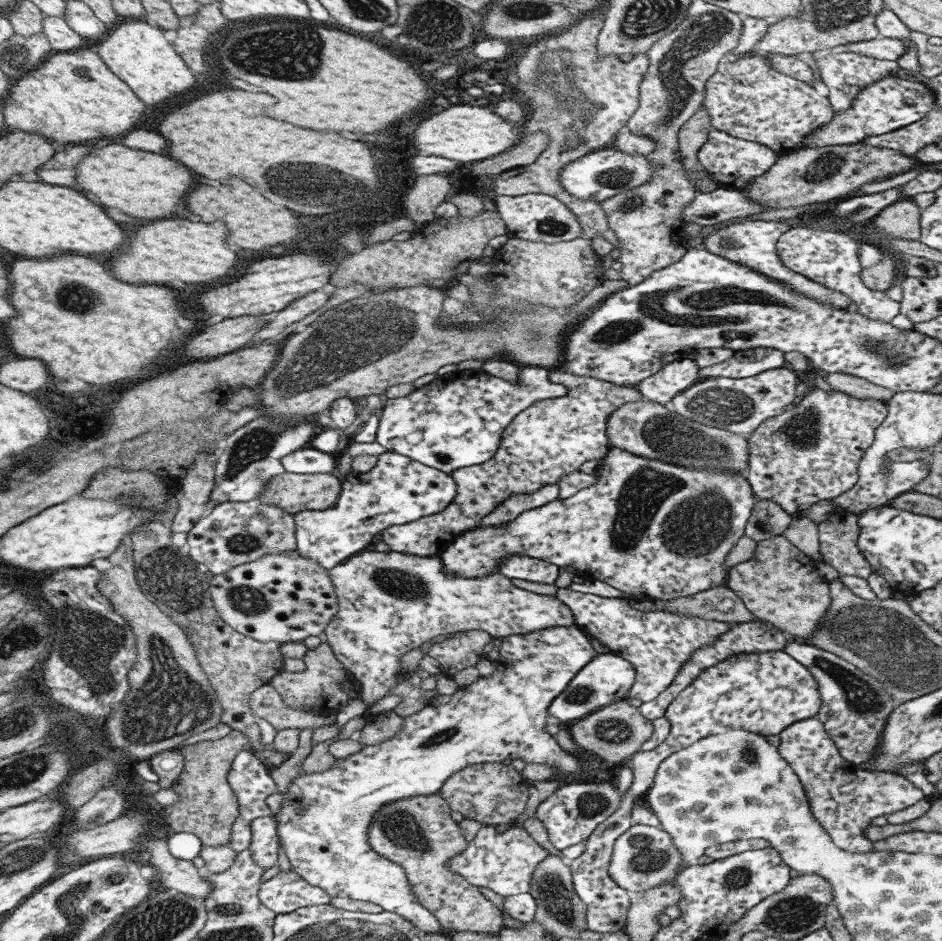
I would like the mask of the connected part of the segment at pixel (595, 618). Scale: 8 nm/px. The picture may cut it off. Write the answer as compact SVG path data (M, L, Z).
M559 588L555 597L561 600L574 614L575 625L587 636L597 639L609 647L609 653L622 657L633 664L636 678L628 691L628 698L638 698L647 703L665 691L677 677L683 664L690 660L697 648L706 647L726 632L736 622L706 620L692 615L678 616L668 611L639 612L630 607L628 599L602 598L595 594L584 594L575 590Z

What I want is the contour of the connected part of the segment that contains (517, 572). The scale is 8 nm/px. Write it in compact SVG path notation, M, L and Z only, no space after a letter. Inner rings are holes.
M510 555L504 557L497 570L510 579L527 580L540 584L554 584L558 578L557 564L528 555Z

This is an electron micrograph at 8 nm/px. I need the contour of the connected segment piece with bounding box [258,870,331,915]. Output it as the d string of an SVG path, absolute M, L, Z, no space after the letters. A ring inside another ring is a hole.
M293 870L280 872L264 882L258 892L260 902L272 909L275 914L289 913L300 907L328 904L331 896L324 890L314 887Z

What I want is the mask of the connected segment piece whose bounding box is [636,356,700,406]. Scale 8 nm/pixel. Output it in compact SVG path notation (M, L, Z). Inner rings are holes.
M686 356L642 380L636 388L646 400L656 402L660 406L669 406L676 396L700 380L698 371L700 371L698 364L691 356Z

